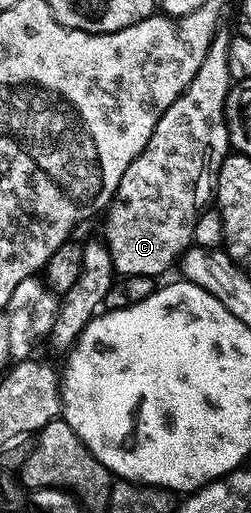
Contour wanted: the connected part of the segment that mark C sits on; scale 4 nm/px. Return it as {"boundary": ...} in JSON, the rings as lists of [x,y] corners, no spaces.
{"boundary":[[[215,38],[210,43],[208,54],[204,58],[204,62],[200,62],[200,70],[196,70],[196,78],[192,78],[192,82],[180,94],[180,98],[176,98],[176,102],[172,102],[172,106],[168,106],[168,110],[160,118],[160,122],[156,122],[156,130],[152,130],[152,138],[148,138],[148,146],[143,150],[136,159],[128,166],[128,170],[124,170],[124,178],[120,178],[120,186],[116,190],[114,199],[110,202],[110,207],[105,209],[106,225],[100,233],[101,239],[106,245],[108,254],[112,258],[112,266],[115,273],[119,277],[128,276],[152,276],[161,277],[161,272],[166,272],[170,267],[179,263],[180,257],[187,248],[194,244],[194,227],[198,221],[198,213],[200,205],[198,205],[198,192],[202,196],[213,197],[218,187],[218,171],[220,166],[226,160],[228,153],[231,151],[230,135],[228,134],[228,126],[226,125],[226,99],[230,93],[230,85],[232,81],[228,74],[228,50],[226,49],[226,40]]]}

